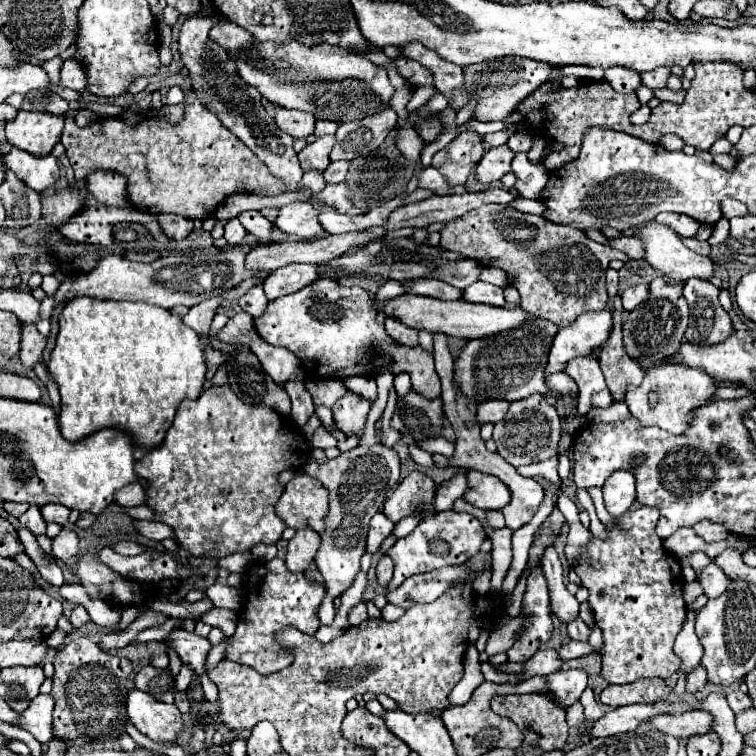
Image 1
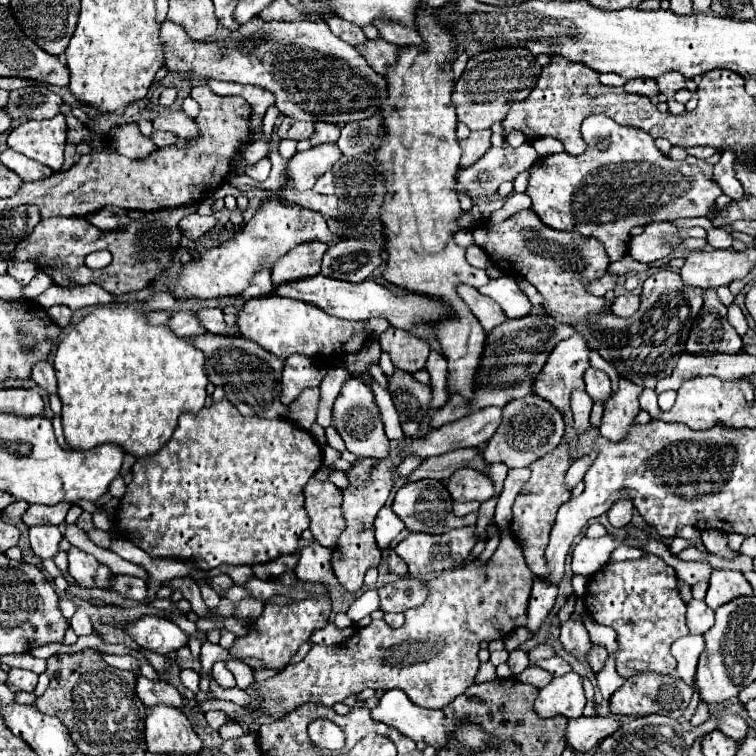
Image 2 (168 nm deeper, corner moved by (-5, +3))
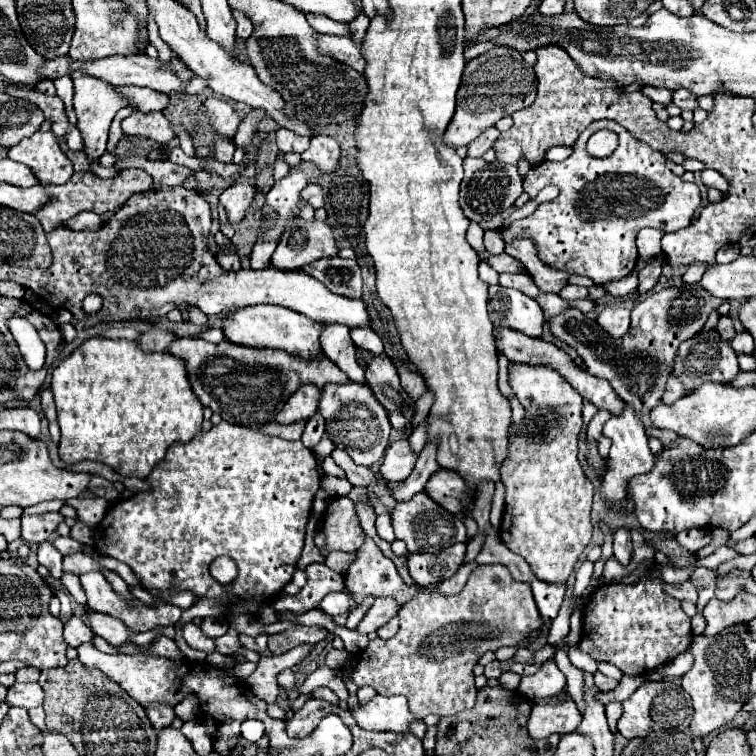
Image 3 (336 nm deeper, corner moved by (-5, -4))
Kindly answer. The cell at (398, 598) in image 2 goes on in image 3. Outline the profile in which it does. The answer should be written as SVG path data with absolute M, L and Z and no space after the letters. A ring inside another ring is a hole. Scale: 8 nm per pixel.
M376 598L374 604L372 604L372 608L366 612L366 616L362 618L362 622L358 624L358 632L370 634L370 632L378 630L390 618L394 618L400 612L400 608L402 606L398 606L398 602L394 602L392 598Z

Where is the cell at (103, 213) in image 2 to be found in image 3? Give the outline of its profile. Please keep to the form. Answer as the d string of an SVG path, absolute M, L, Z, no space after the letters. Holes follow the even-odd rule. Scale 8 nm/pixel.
M80 212L70 222L66 222L66 226L72 230L100 230L104 226L104 222L94 212Z

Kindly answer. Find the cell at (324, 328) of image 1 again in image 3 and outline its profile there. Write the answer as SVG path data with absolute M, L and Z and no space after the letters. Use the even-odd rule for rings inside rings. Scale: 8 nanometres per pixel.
M262 304L262 306L250 306L250 308L236 310L228 318L224 318L222 330L224 330L224 336L234 344L246 344L252 348L276 348L276 350L284 350L292 356L300 356L304 360L316 358L322 354L320 334L324 330L324 324L318 324L290 308L282 308L282 306Z

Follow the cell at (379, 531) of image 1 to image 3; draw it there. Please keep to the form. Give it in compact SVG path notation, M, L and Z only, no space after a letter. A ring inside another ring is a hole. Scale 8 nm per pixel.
M380 514L376 518L376 532L382 540L386 542L394 542L396 536L394 536L394 530L392 530L392 520L390 520L390 514Z

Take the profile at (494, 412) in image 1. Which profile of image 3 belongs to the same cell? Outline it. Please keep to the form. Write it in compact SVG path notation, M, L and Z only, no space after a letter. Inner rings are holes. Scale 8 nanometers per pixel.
M408 440L392 442L386 448L384 462L380 466L380 478L384 480L404 480L414 470L418 454L412 450Z

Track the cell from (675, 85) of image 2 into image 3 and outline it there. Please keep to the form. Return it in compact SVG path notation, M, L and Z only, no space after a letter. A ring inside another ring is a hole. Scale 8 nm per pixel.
M686 88L674 90L674 92L672 92L672 102L674 102L678 108L682 108L682 110L696 110L696 108L698 108L696 98L694 98L692 92L686 90Z

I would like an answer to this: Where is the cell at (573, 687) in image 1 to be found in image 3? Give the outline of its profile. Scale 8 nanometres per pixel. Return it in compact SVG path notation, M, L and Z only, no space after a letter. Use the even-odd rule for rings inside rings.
M564 692L556 702L536 702L528 720L528 734L532 738L546 738L550 734L574 732L580 724L580 712L574 698Z

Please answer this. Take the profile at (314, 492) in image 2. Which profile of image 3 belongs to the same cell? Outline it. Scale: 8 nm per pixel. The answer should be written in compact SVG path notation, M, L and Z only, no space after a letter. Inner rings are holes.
M348 496L332 498L324 510L320 532L326 540L326 550L342 550L356 552L364 540L364 532L360 528L358 516L354 512L354 504Z

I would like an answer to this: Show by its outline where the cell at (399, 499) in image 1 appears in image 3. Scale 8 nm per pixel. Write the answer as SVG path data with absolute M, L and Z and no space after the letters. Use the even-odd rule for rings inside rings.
M420 492L418 496L398 502L392 510L392 524L398 540L404 540L408 546L408 552L438 552L444 550L456 542L466 542L466 528L462 518L450 514L442 506L438 506L432 498L428 498L426 492Z

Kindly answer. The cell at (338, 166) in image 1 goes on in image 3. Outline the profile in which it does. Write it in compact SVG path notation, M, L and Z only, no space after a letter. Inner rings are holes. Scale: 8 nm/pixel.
M310 184L308 188L302 190L302 200L306 200L310 206L314 208L322 208L324 206L324 194L322 194L322 186L318 184Z

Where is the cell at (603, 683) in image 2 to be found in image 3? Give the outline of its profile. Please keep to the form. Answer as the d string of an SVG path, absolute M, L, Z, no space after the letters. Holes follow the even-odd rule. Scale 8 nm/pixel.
M608 702L606 704L606 718L608 718L608 726L612 732L616 732L616 722L618 722L620 714L622 714L620 702Z

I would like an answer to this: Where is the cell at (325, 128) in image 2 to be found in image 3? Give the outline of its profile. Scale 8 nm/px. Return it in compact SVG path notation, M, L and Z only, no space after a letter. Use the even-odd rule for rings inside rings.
M326 134L314 136L310 140L310 148L302 152L302 160L316 164L322 172L336 170L338 158L340 158L340 146L332 136L326 136Z

